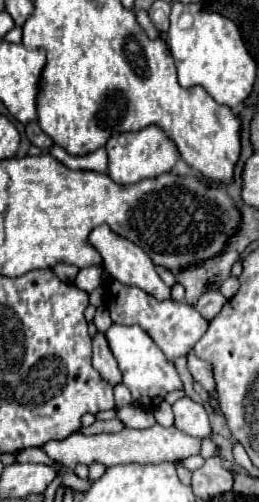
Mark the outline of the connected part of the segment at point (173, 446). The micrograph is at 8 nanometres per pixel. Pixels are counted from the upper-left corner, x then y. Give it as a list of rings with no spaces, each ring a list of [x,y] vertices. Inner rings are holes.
[[[153,425],[149,429],[123,429],[119,433],[97,433],[97,435],[81,435],[75,431],[65,439],[53,439],[53,443],[45,443],[41,447],[53,461],[61,463],[65,469],[73,471],[79,463],[93,465],[101,463],[105,467],[113,465],[127,465],[127,463],[165,463],[165,461],[179,461],[201,453],[201,439],[181,433],[175,427],[161,427]]]

